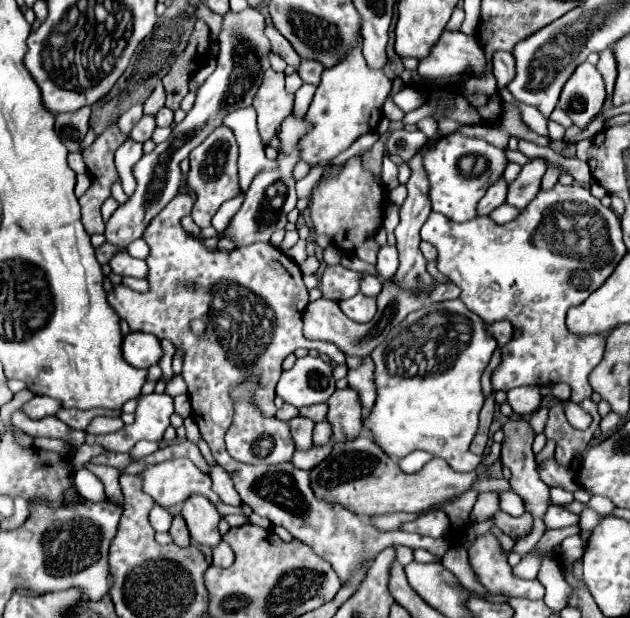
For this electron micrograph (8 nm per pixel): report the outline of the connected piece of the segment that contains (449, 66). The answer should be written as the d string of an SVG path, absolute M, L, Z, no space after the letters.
M444 31L430 57L420 59L418 73L426 79L440 79L458 73L484 73L486 61L478 37Z

